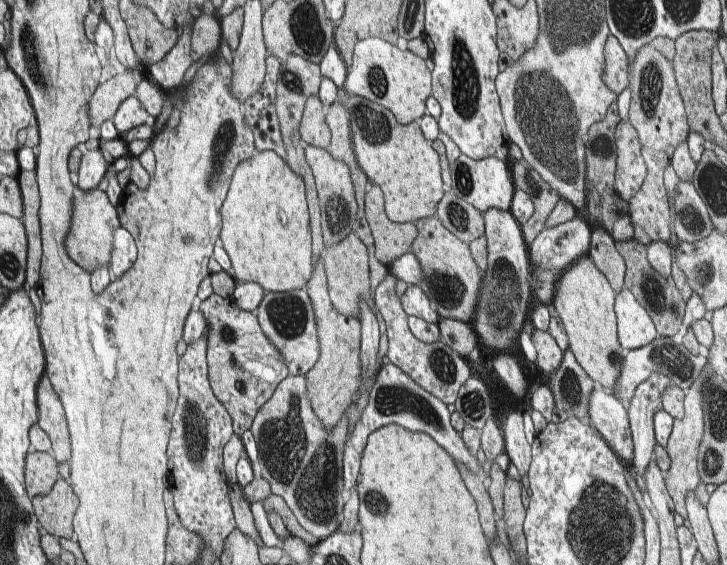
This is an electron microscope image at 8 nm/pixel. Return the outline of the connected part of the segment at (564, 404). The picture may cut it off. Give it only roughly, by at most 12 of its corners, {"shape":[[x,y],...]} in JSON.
{"shape":[[570,349],[552,374],[555,406],[588,421],[594,380]]}

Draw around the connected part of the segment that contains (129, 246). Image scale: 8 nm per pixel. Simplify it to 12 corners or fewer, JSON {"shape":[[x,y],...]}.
{"shape":[[121,226],[114,232],[112,277],[126,274],[137,258],[133,234]]}

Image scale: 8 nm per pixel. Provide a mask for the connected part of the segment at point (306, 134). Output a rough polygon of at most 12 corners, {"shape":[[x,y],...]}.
{"shape":[[309,96],[300,124],[306,145],[329,150],[331,132],[319,96]]}

